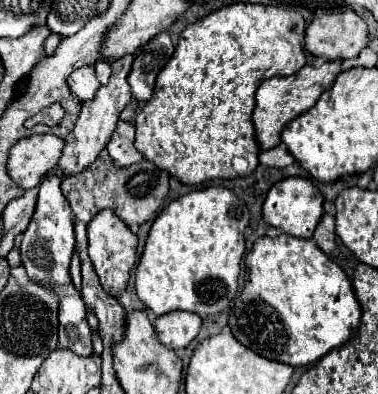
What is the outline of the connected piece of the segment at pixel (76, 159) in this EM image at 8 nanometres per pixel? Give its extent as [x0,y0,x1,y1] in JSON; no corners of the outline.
[58,54,136,176]

